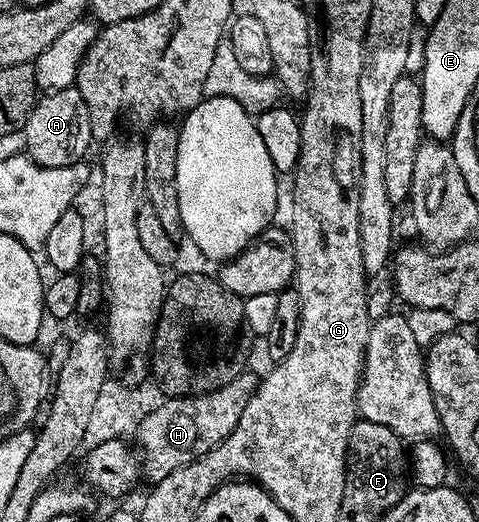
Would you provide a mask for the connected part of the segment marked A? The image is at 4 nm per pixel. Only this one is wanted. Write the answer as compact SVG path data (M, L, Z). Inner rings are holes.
M70 86L52 94L43 94L33 107L22 132L25 154L32 162L44 168L65 168L81 162L92 145L89 110L76 87Z

